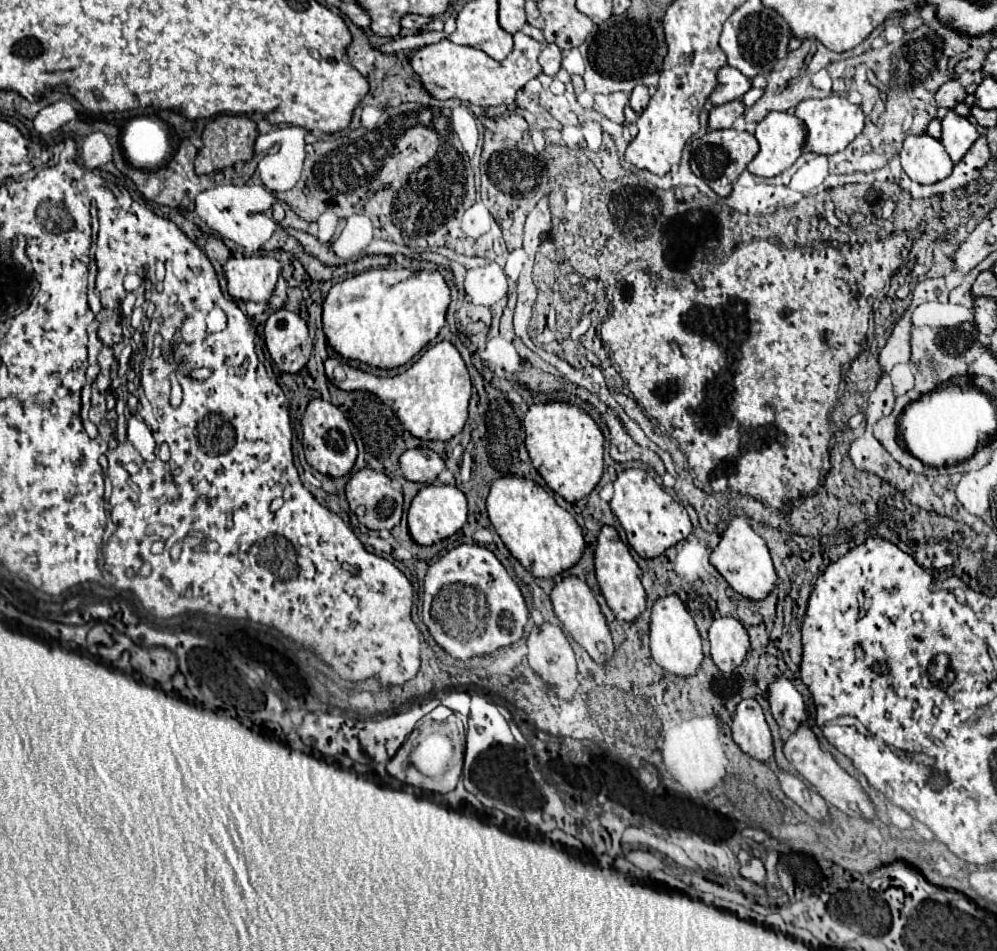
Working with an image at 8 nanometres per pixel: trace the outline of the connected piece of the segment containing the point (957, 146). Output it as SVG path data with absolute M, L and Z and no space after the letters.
M949 110L949 114L941 120L941 124L943 124L941 142L951 160L957 164L979 138L979 130L967 118L957 116L953 110Z

